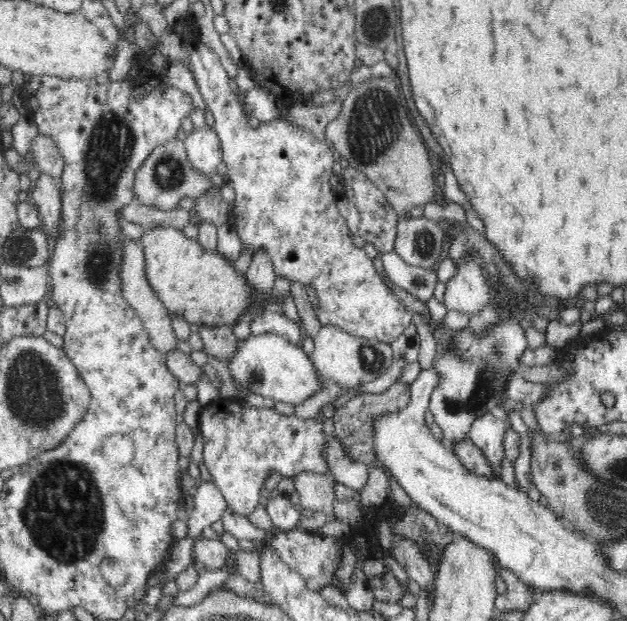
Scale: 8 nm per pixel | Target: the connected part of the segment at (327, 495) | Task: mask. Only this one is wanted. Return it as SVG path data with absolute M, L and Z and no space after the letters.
M297 473L293 477L295 491L301 498L301 506L308 513L323 512L328 515L328 519L335 521L333 513L333 483L325 474Z

